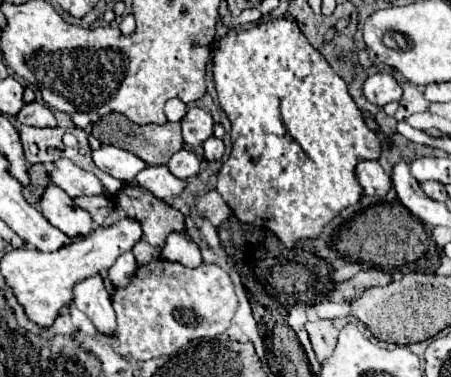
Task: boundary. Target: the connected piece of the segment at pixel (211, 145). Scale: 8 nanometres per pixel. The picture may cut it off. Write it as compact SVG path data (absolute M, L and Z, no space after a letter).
M211 136L205 144L203 144L203 150L205 150L205 158L207 160L221 160L223 152L225 152L225 144L221 138L215 138Z

